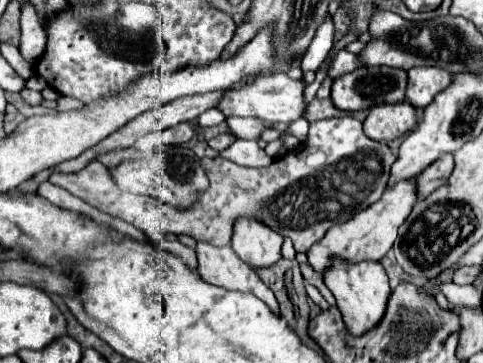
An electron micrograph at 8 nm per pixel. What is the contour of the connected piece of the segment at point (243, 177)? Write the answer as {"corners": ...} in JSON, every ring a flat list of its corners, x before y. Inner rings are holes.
{"corners":[[343,116,311,122,305,144,299,144,295,150,275,158,267,168,239,166,221,156,203,158,201,164,211,184,199,196,199,202,185,212,165,206,151,196,137,196,119,190,111,172,99,160,93,160,77,174,51,174,49,182,69,190,73,196,85,200,97,210,133,224,153,242,167,234,185,234,197,242,229,246,233,222,239,216,249,216,261,220,281,236,291,238,297,252,307,252,311,244,321,240,329,226,353,218,355,212,365,210,381,198,387,188,393,162,395,156,385,142,367,138,359,120]]}

